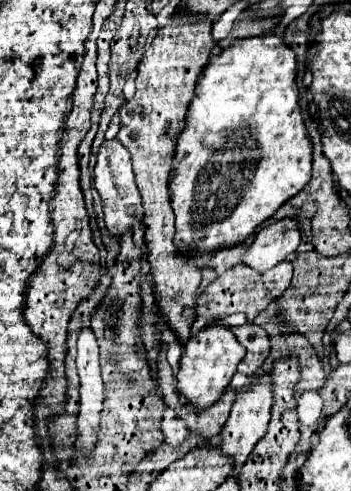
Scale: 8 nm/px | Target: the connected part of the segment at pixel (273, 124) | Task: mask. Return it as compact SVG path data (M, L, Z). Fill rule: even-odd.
M267 31L259 37L237 39L205 65L183 129L189 131L189 147L195 149L181 159L169 185L171 205L173 211L177 211L177 233L197 233L199 237L195 243L207 247L203 251L191 251L189 255L201 257L241 243L255 231L255 227L267 221L285 201L309 183L313 143L305 131L295 75L295 53L283 37L275 35L275 31Z

